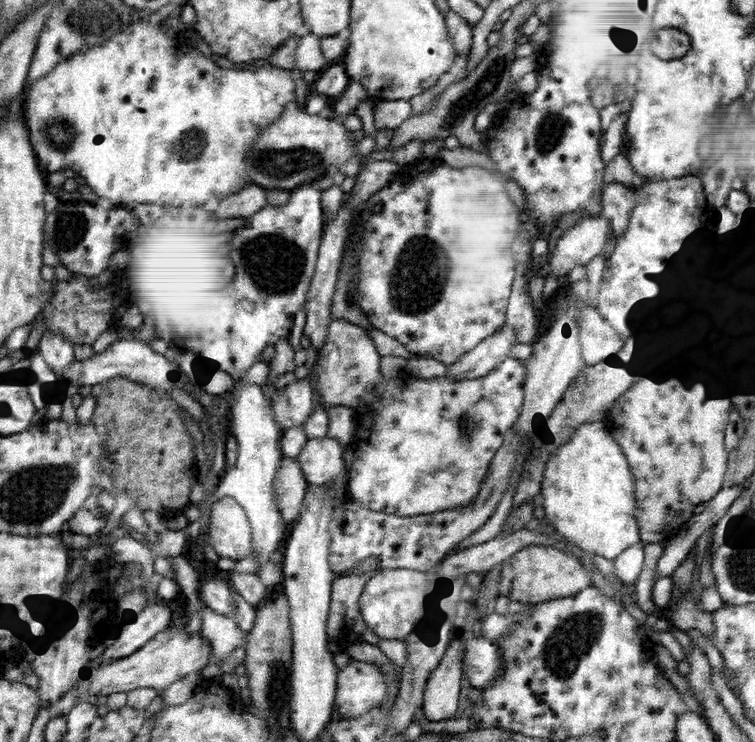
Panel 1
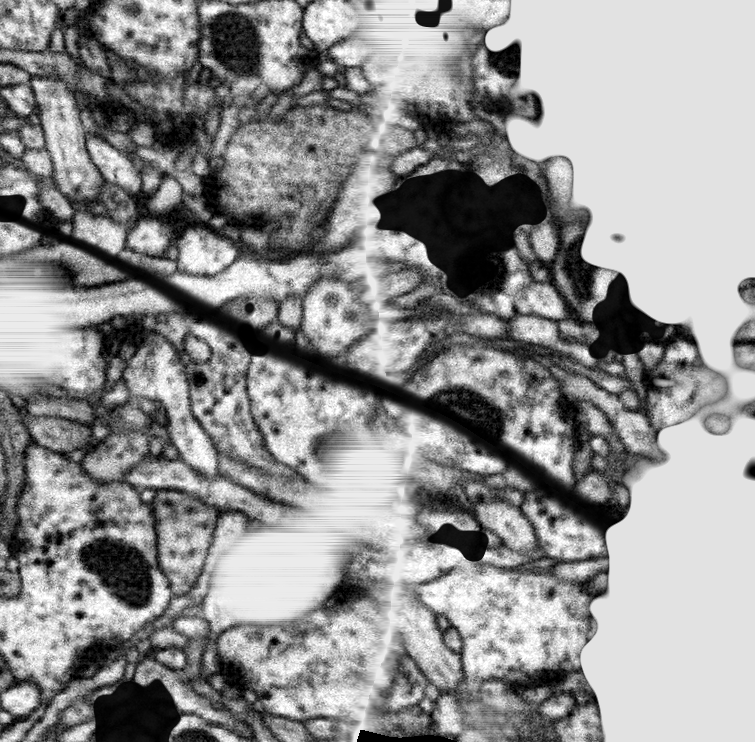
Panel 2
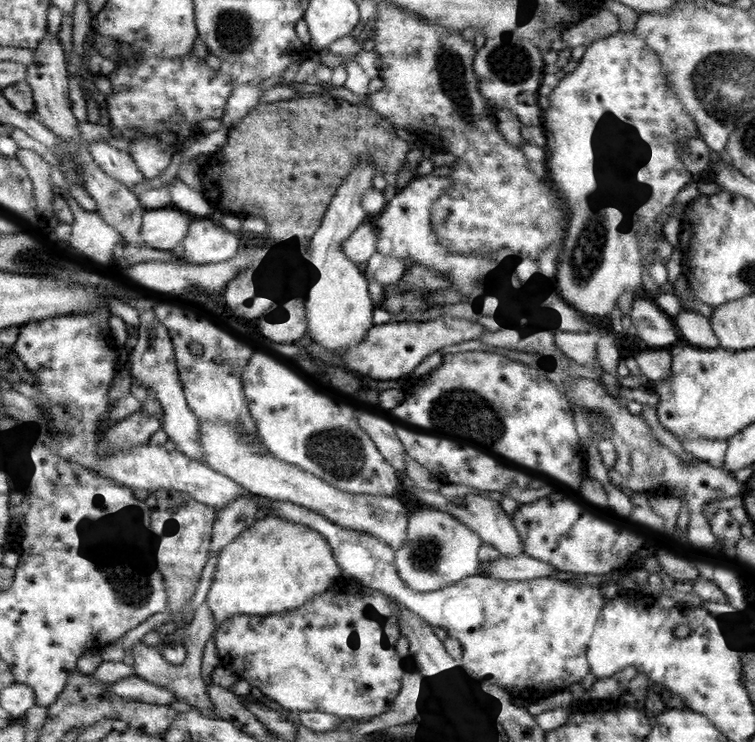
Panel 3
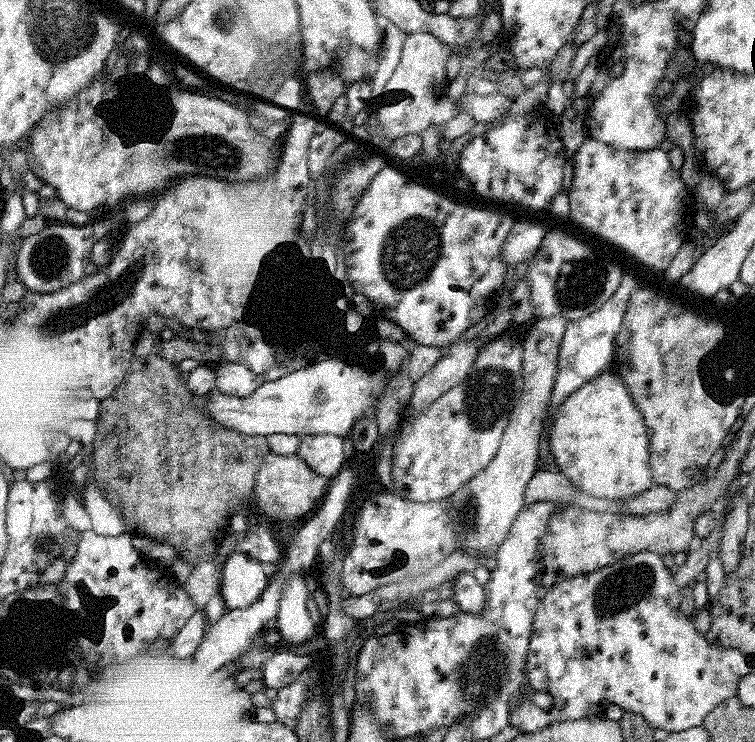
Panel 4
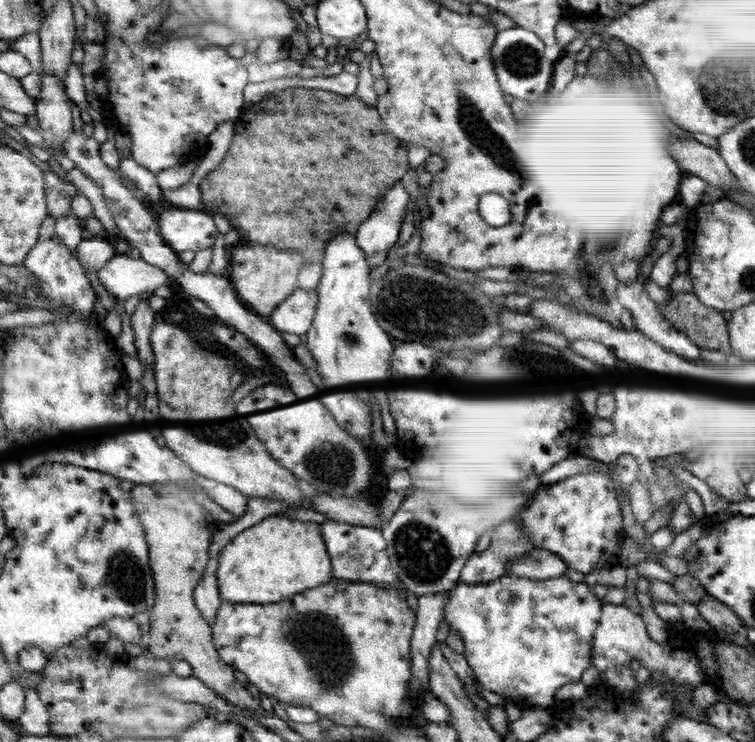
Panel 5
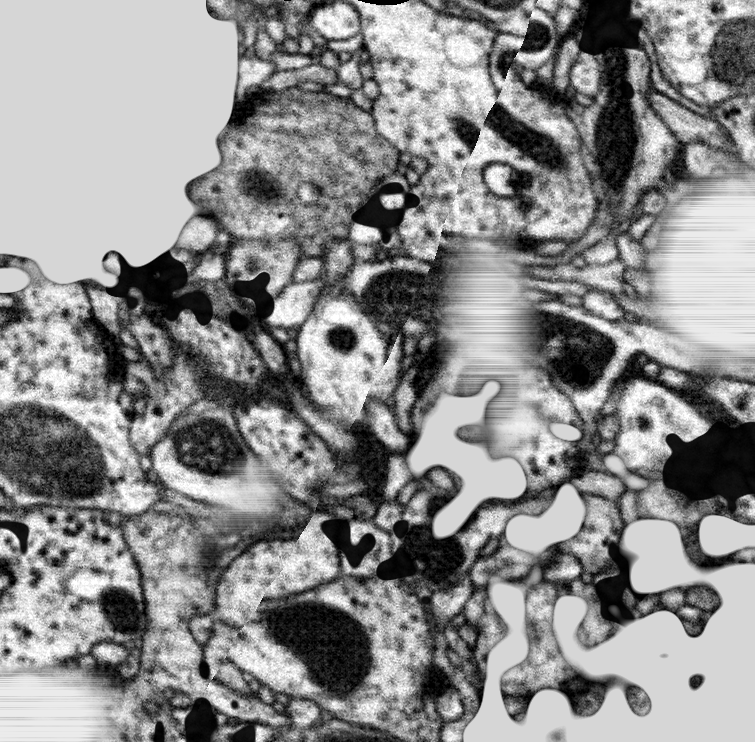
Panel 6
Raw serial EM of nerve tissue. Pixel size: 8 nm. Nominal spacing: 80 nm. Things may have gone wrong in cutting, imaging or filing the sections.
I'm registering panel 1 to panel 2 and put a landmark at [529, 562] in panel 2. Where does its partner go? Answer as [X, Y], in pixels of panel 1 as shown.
[601, 237]

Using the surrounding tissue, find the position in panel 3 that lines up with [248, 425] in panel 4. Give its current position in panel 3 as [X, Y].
[320, 244]

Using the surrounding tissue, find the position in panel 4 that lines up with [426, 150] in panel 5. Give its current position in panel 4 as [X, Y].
[143, 340]

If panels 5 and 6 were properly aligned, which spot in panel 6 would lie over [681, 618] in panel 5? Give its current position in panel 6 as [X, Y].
[689, 617]

